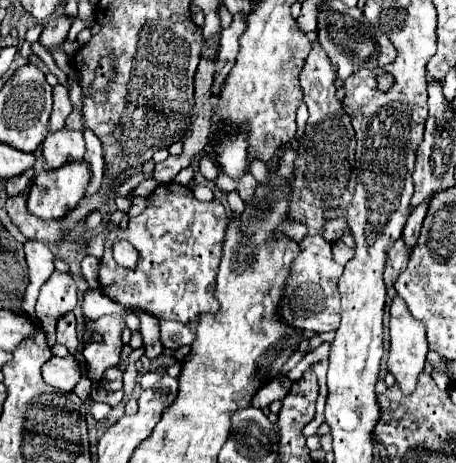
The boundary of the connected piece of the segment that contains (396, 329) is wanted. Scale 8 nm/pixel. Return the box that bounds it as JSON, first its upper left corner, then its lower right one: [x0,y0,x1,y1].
[388,296,428,394]

